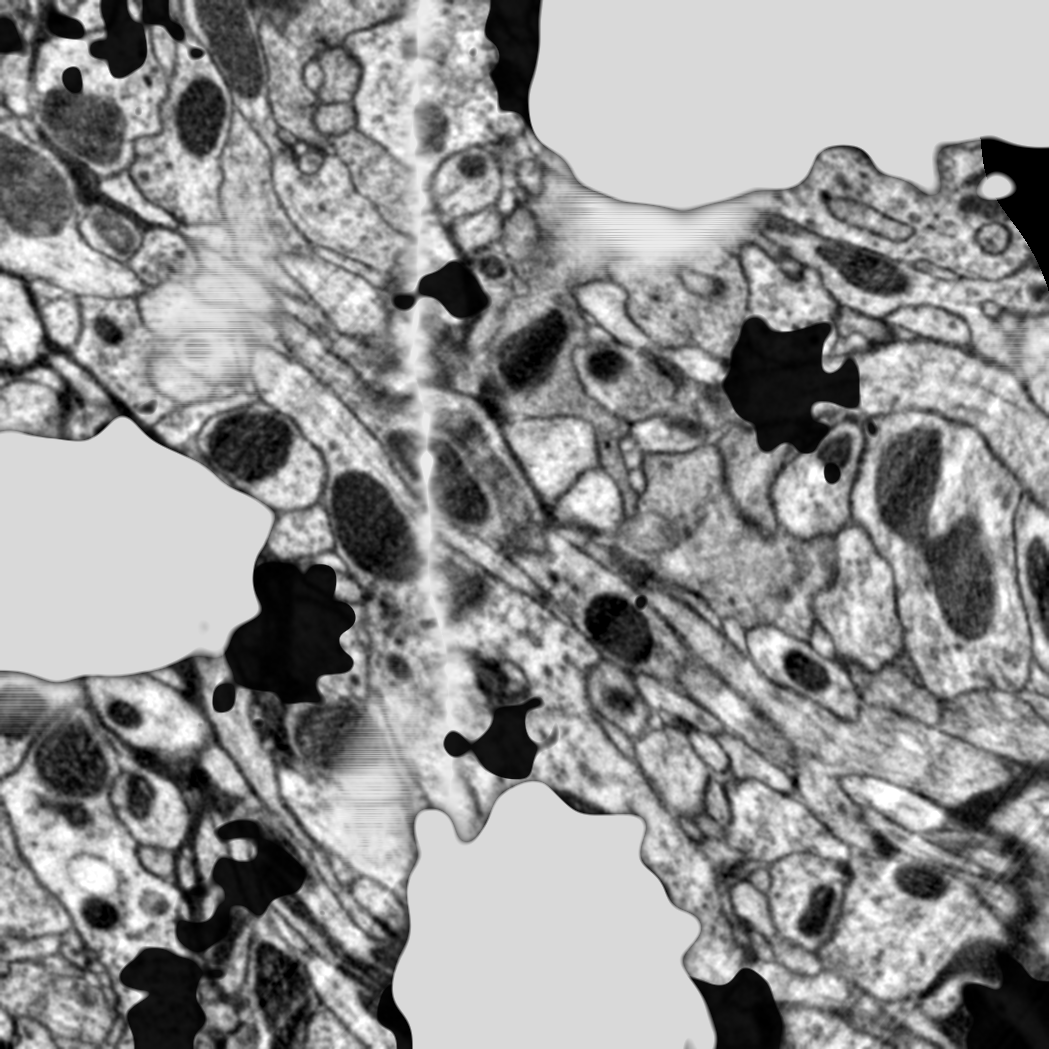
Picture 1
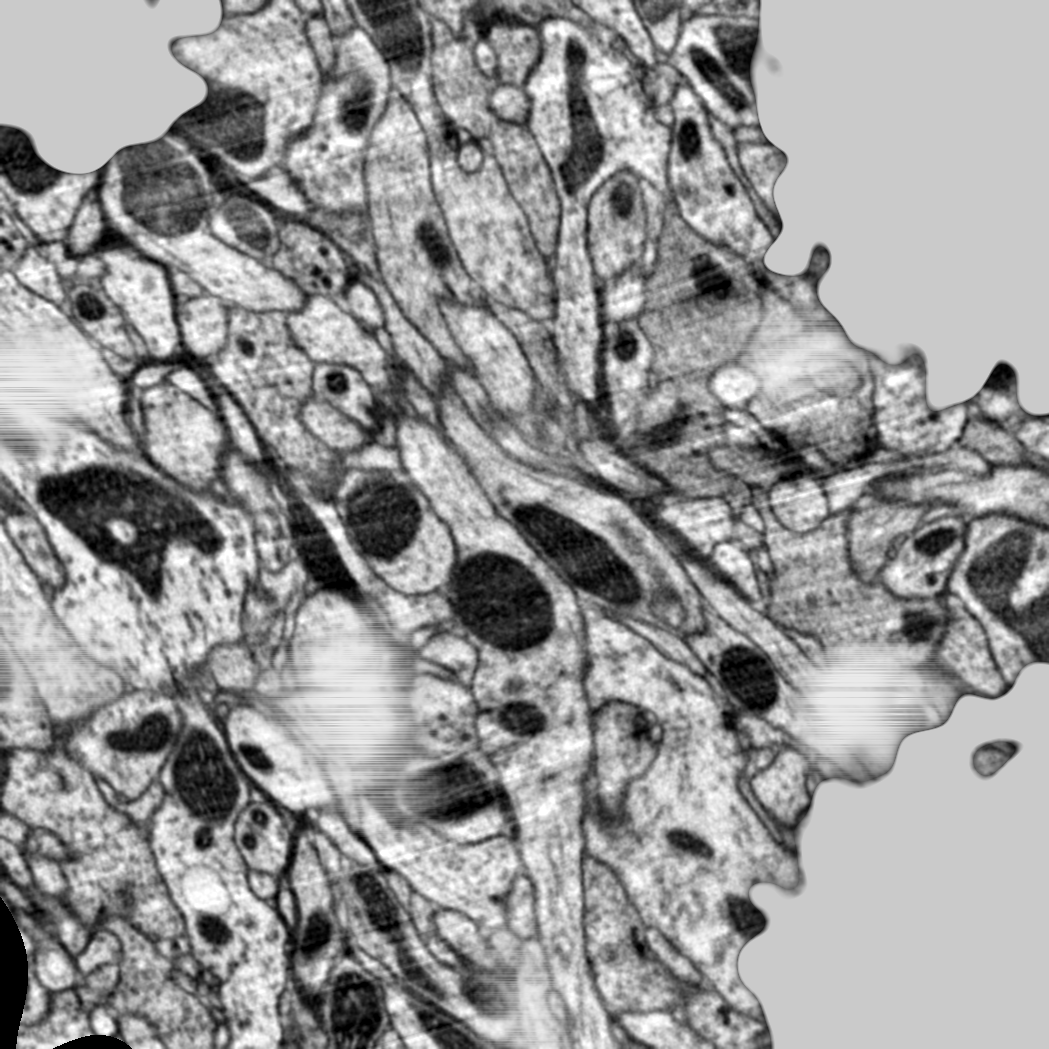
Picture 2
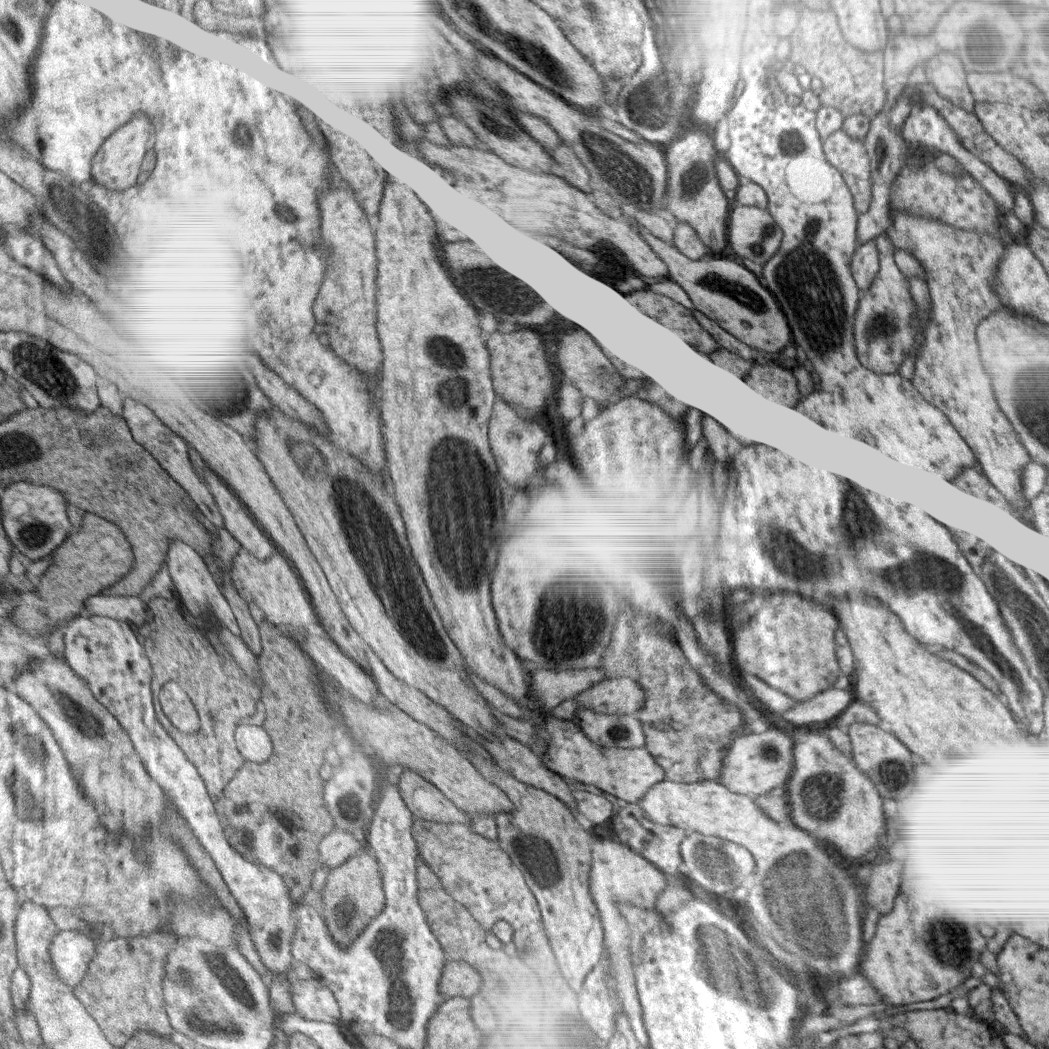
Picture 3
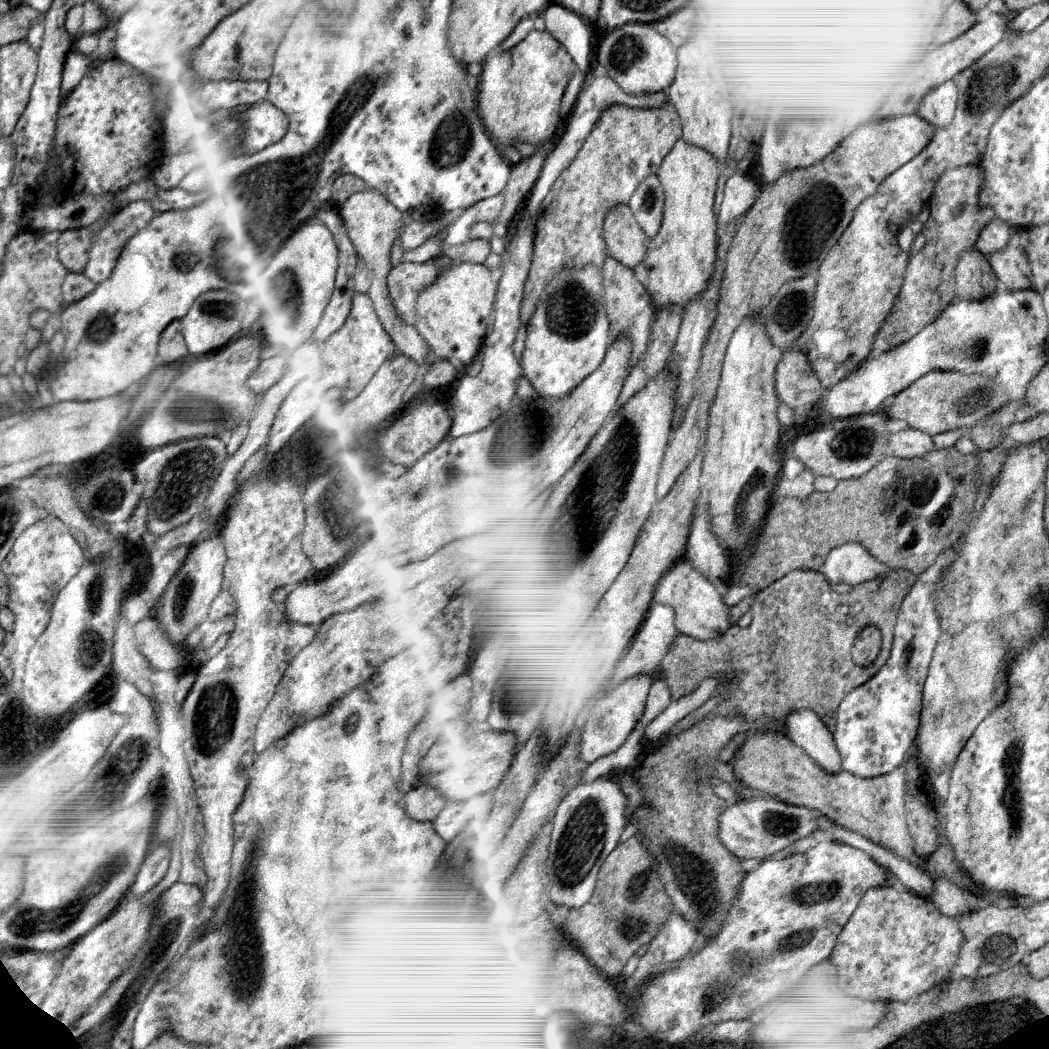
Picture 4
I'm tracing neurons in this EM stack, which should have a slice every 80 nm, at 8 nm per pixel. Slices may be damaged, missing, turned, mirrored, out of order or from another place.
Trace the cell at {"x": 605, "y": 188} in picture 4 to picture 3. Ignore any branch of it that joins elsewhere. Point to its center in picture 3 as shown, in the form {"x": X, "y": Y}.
{"x": 688, "y": 731}

